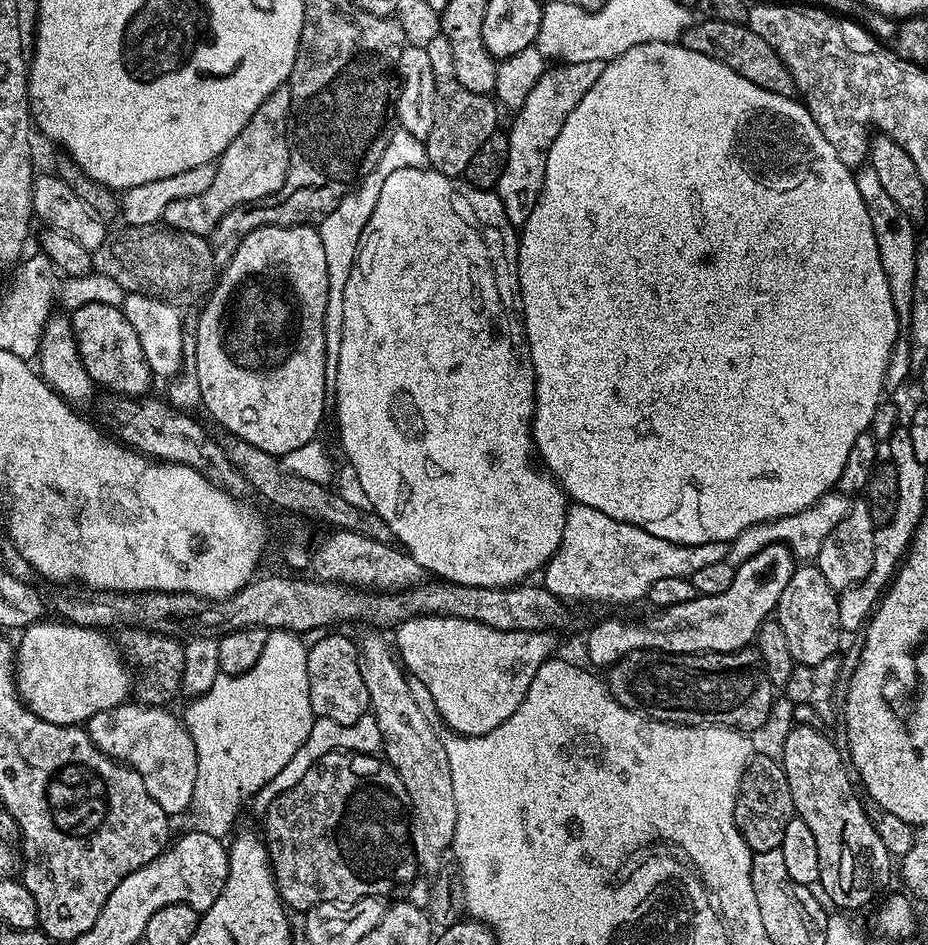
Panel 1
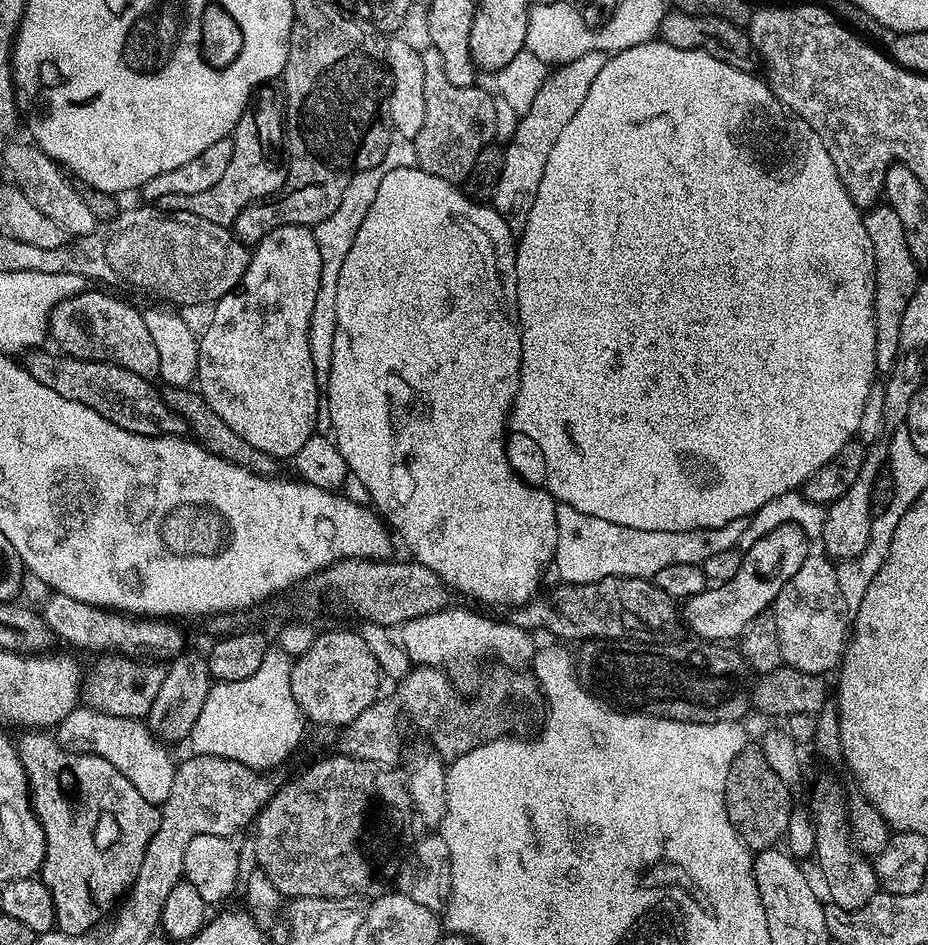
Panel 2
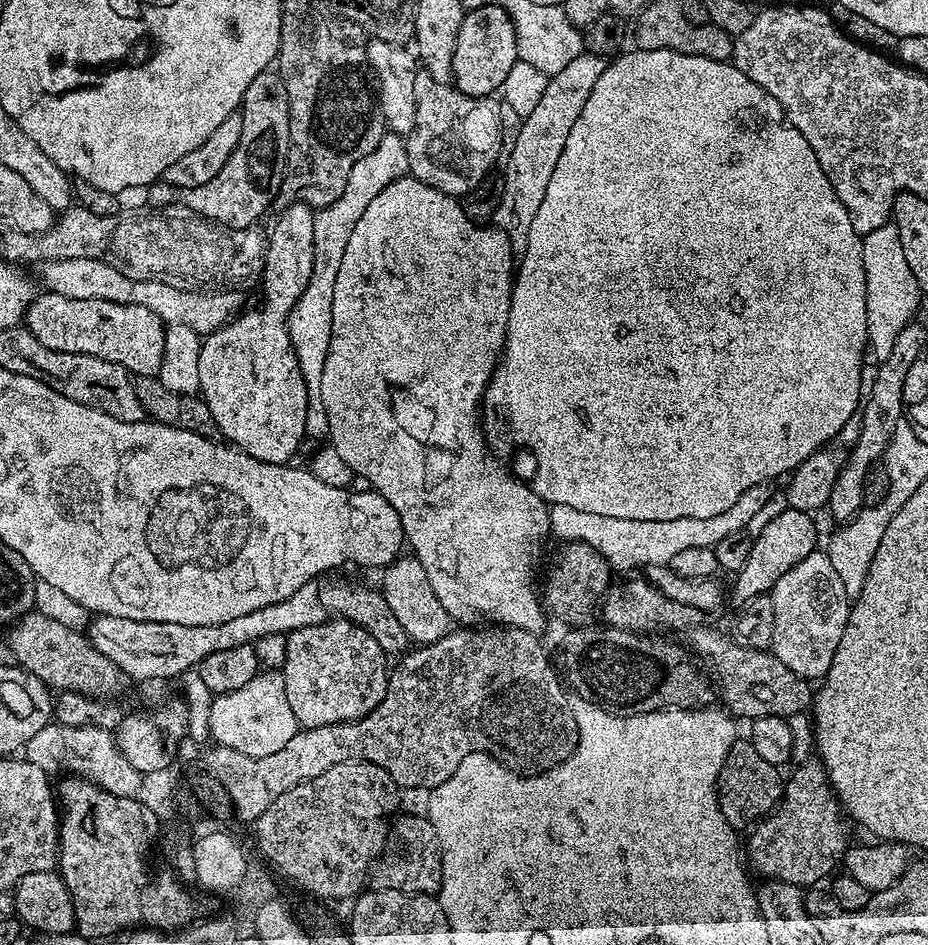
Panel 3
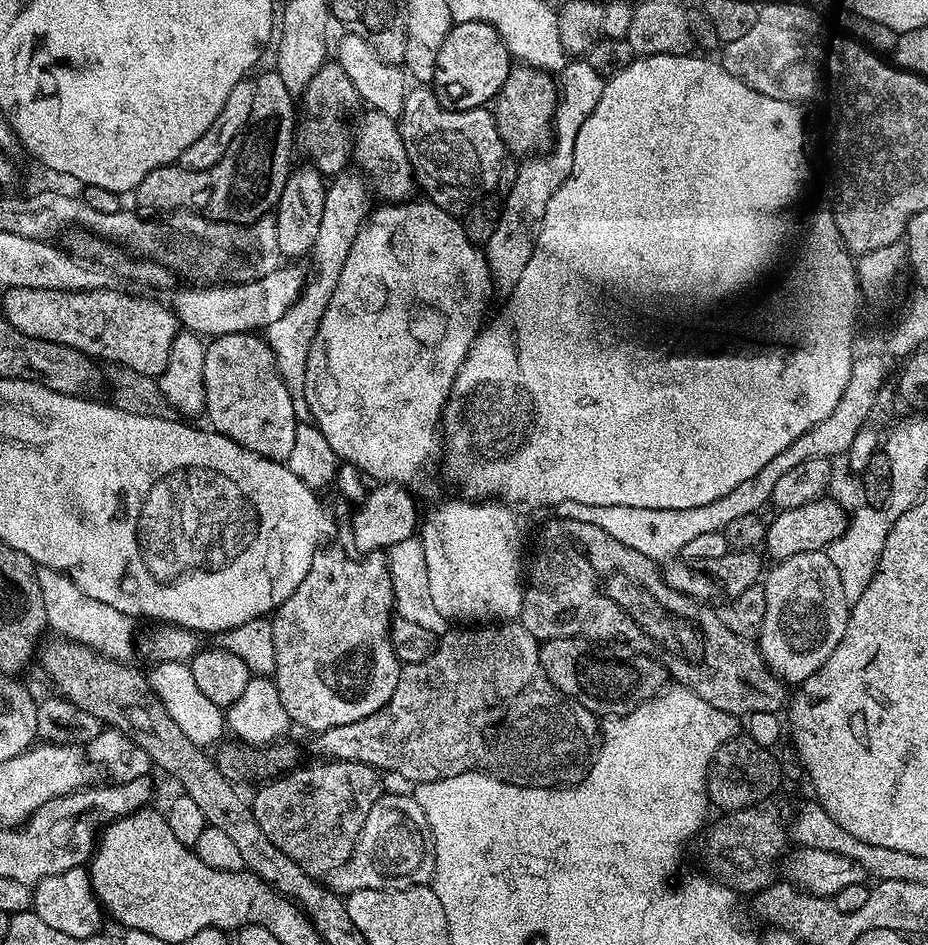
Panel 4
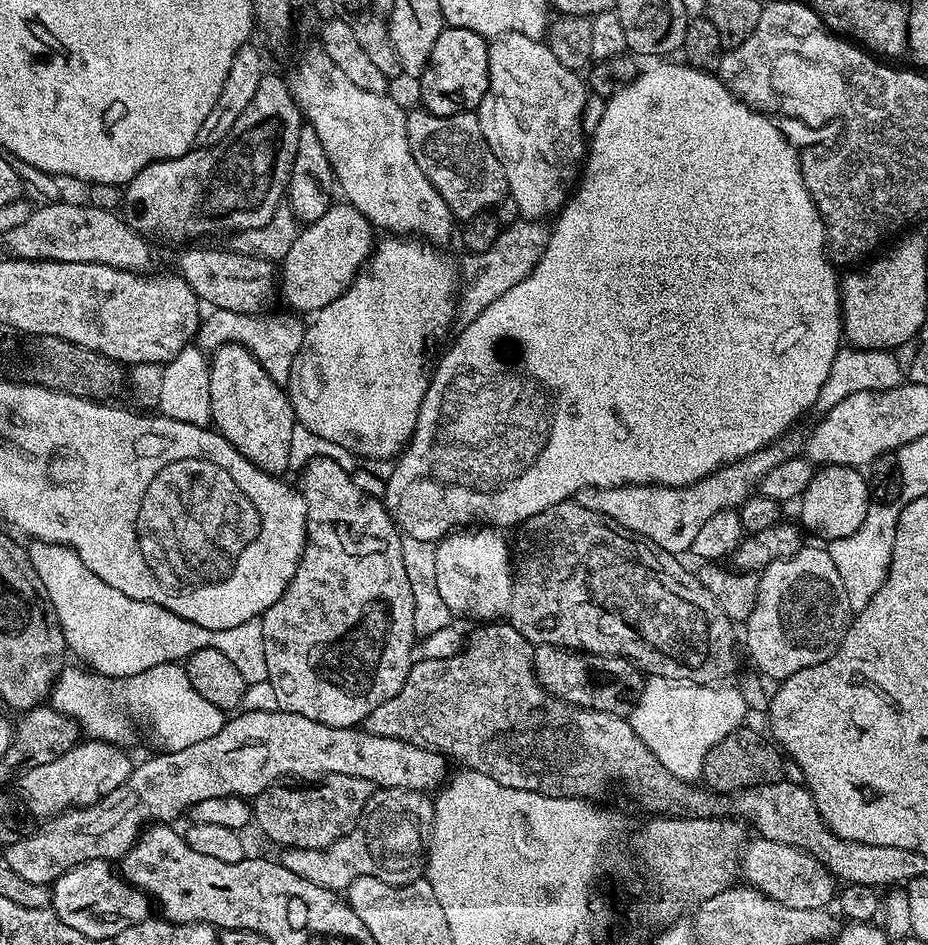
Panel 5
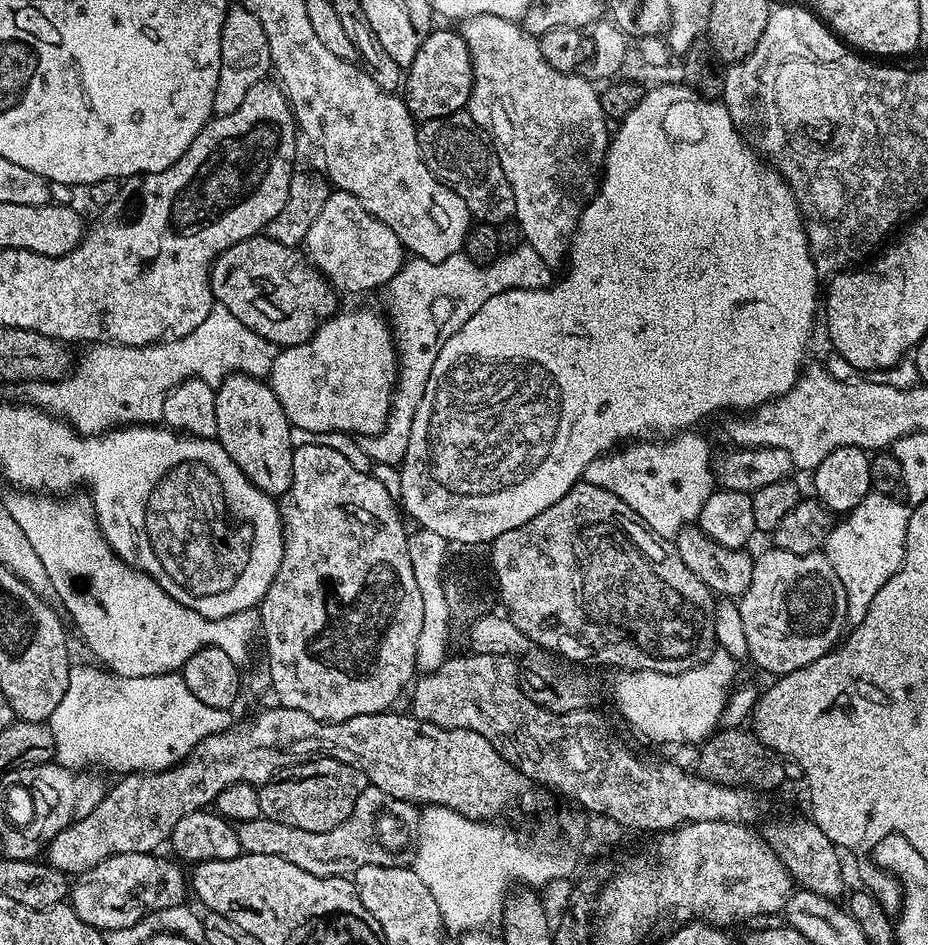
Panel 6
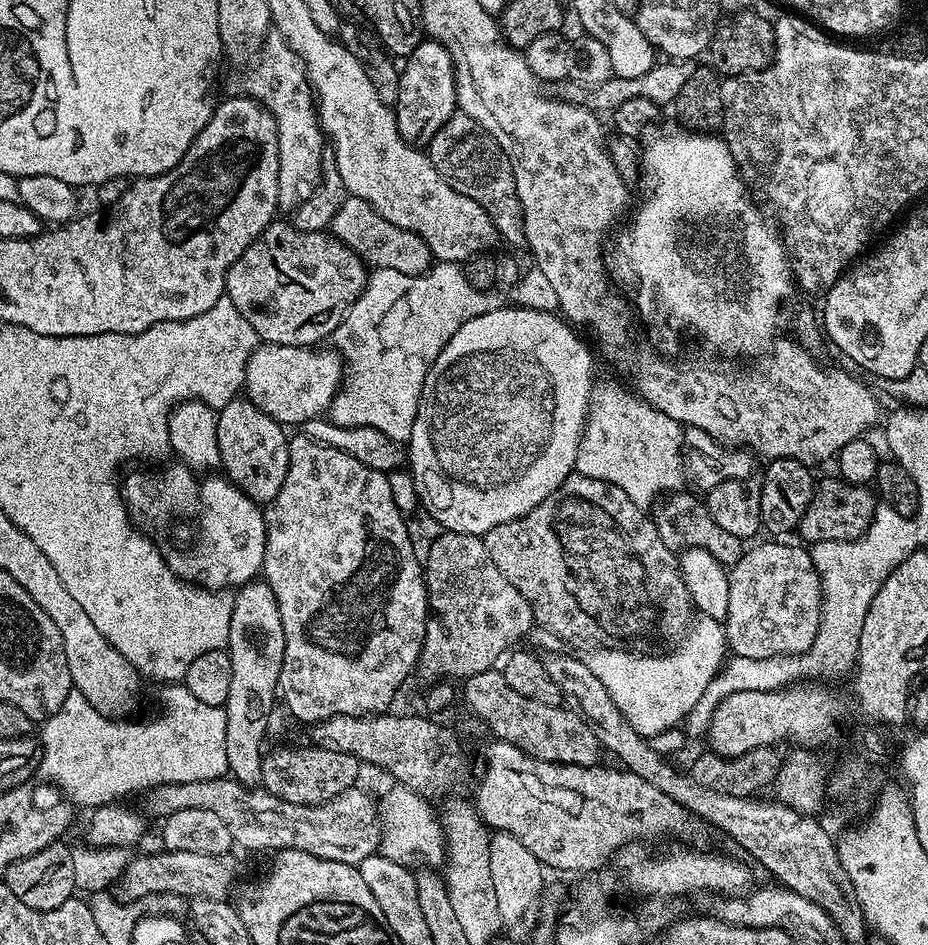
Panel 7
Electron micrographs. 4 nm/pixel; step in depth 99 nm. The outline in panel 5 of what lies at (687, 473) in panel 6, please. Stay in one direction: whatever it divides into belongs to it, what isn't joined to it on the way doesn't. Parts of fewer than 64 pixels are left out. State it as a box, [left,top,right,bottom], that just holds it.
[578,434,802,554]

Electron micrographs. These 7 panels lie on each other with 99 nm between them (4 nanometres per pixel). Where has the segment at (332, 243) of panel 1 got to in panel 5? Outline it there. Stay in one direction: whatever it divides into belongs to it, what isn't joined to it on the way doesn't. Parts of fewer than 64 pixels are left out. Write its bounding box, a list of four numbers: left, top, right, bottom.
[199,308,305,385]

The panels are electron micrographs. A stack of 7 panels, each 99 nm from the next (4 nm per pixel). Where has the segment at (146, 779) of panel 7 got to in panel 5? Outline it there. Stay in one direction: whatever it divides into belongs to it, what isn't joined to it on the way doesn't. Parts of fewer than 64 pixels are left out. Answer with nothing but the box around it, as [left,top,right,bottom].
[50,663,226,752]

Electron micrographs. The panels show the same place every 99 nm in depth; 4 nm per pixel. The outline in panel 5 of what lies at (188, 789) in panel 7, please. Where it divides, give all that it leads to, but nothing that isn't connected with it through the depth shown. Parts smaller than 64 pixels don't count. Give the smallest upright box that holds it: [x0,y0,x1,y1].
[282,788,434,892]

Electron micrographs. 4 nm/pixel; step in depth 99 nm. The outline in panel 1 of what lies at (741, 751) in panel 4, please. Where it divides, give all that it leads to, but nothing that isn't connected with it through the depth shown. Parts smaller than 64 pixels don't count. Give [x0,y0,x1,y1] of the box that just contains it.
[732,754,795,854]

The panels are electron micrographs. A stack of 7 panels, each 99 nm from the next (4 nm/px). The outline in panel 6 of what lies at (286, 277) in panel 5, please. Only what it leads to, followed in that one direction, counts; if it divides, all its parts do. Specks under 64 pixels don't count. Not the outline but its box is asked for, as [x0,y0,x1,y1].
[302,190,406,294]

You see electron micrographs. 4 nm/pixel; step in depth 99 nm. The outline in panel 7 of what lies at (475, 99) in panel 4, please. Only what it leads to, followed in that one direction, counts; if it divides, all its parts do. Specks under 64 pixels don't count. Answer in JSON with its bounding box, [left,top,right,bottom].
[394,38,458,146]

